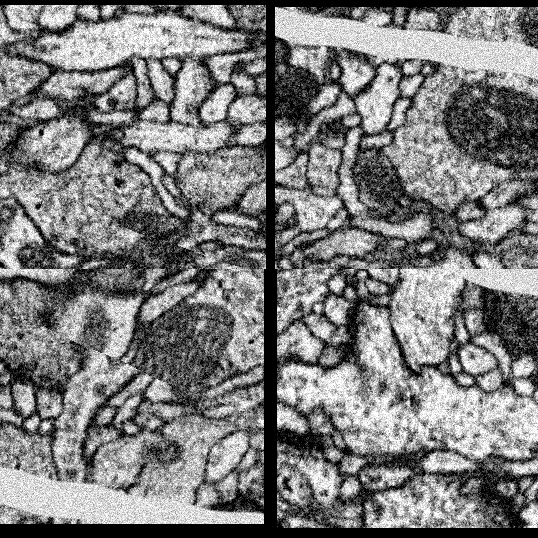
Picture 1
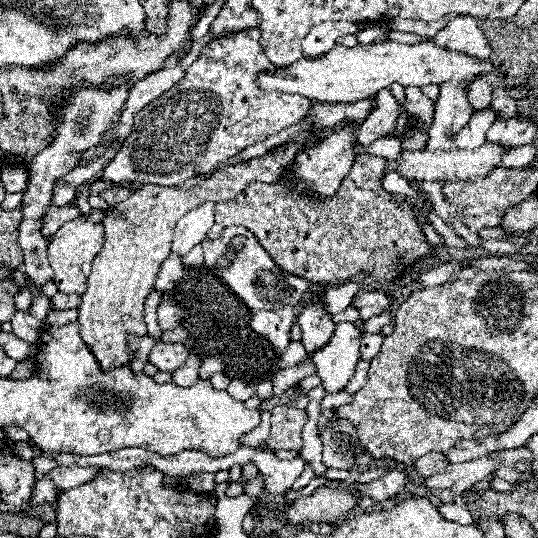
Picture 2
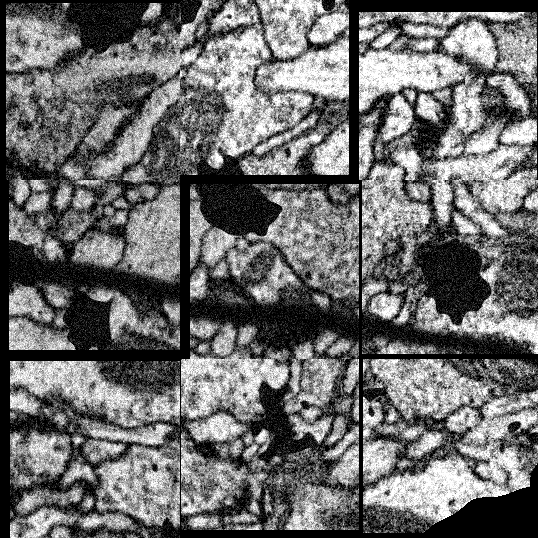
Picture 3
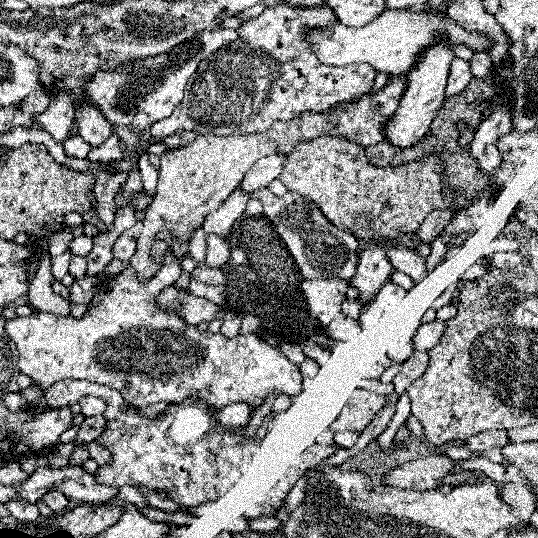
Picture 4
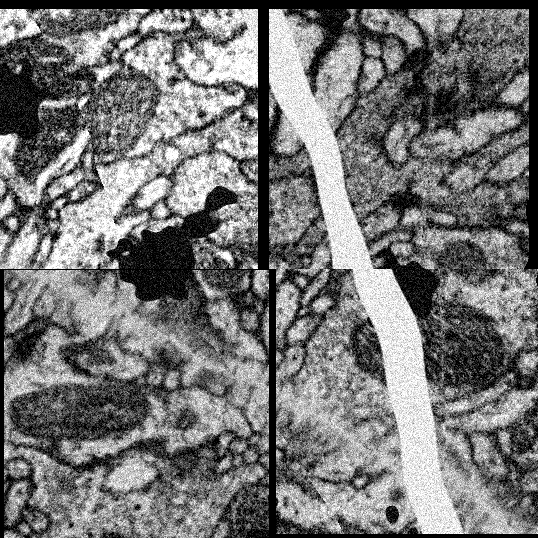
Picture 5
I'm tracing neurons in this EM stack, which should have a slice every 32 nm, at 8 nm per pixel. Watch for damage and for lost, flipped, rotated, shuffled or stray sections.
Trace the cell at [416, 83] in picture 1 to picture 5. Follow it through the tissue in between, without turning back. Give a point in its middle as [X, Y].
[304, 328]

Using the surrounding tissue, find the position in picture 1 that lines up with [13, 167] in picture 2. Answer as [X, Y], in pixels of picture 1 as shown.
[49, 391]

